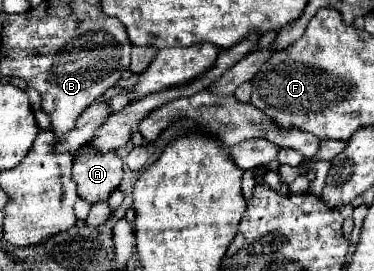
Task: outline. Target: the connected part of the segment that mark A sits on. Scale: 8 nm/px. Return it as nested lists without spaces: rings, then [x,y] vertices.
[[[87,146],[75,152],[73,180],[77,182],[77,194],[91,206],[105,202],[109,194],[119,188],[121,178],[123,160],[117,152],[97,154]]]

